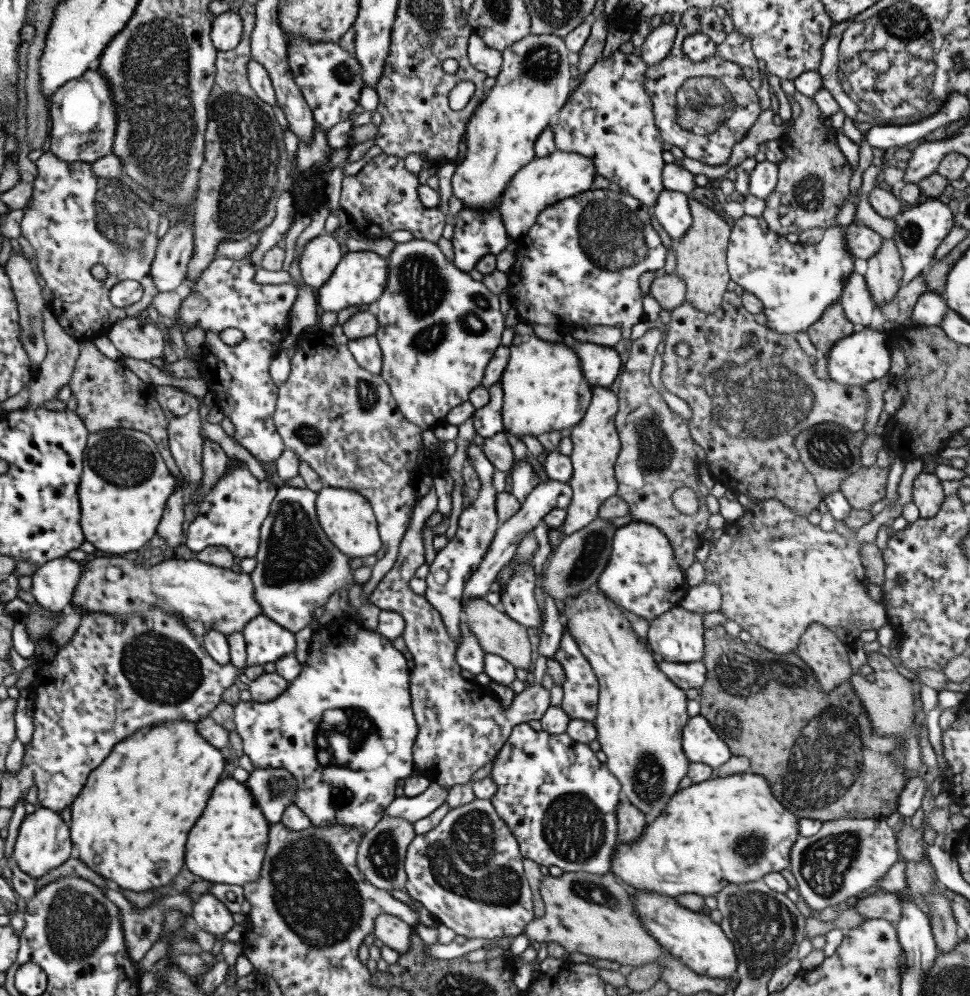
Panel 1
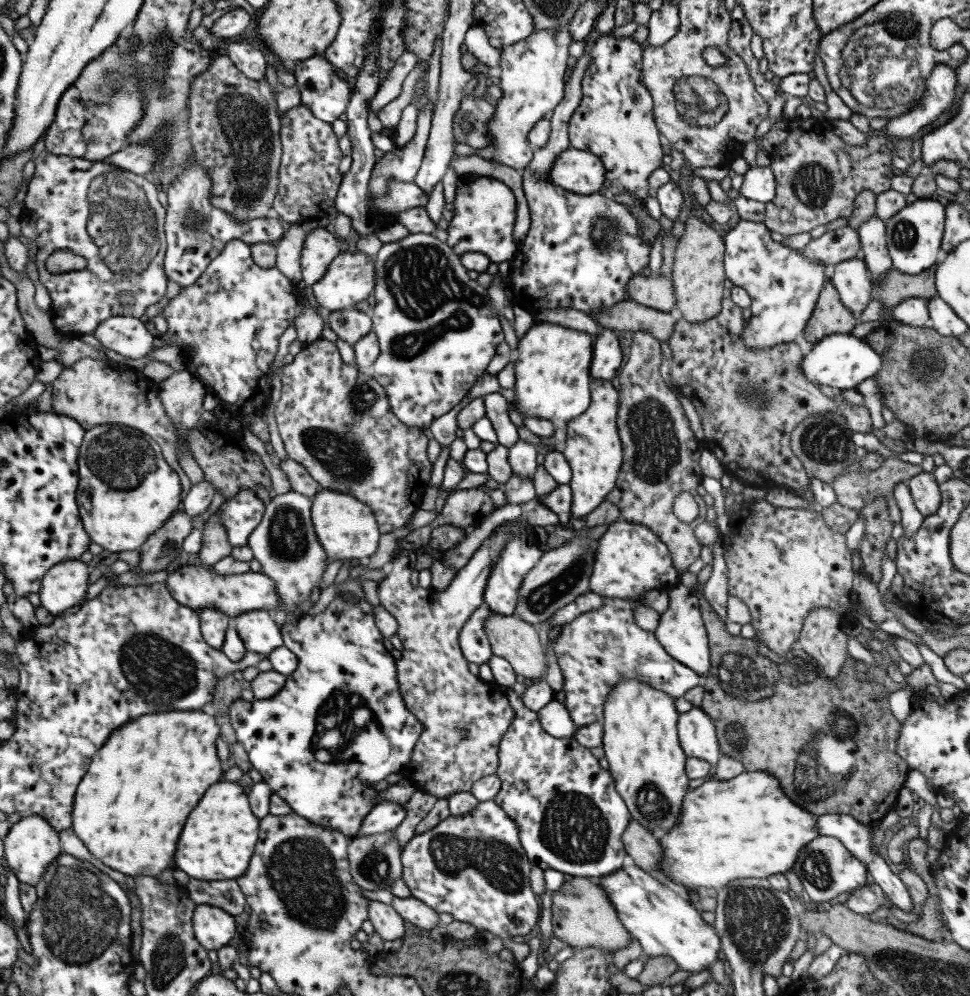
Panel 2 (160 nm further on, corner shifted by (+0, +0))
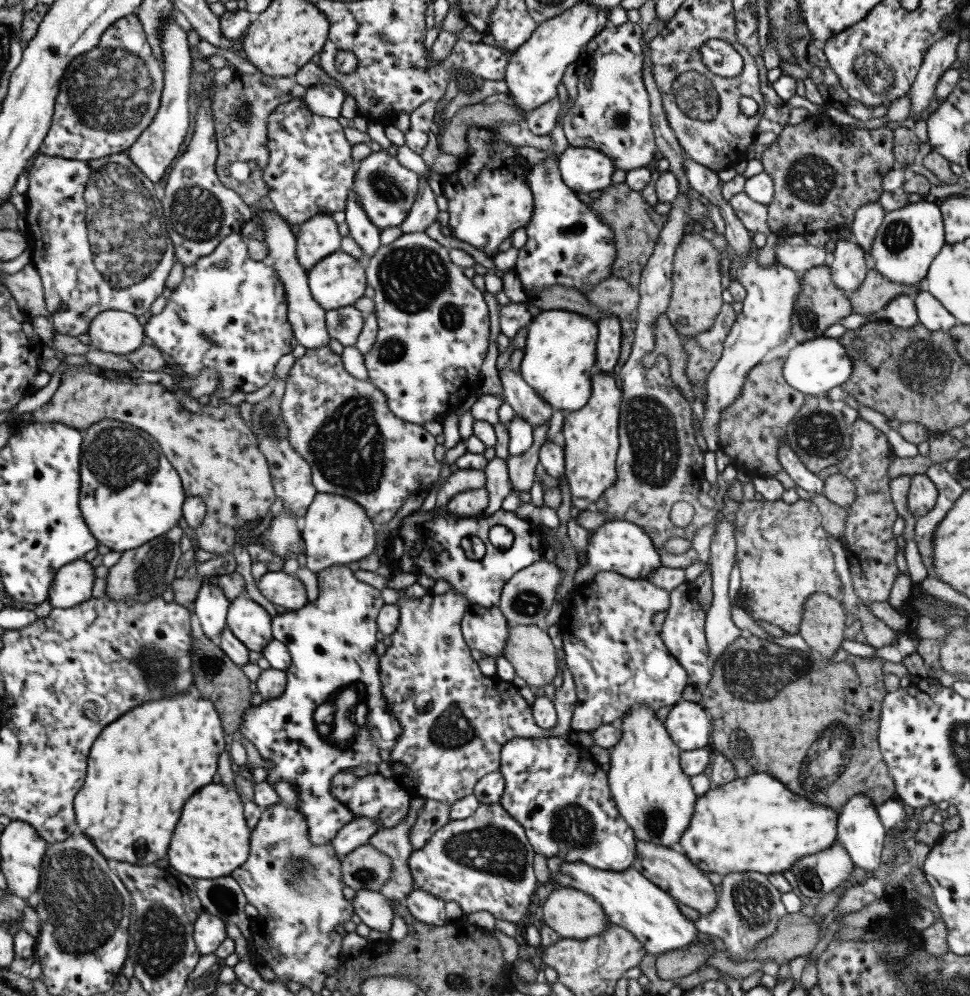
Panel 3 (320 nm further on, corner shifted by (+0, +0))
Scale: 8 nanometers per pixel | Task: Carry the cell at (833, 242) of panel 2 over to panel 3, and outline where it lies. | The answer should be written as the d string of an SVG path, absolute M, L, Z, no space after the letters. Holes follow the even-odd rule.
M783 242L774 248L774 260L799 274L815 266L829 264L831 258L825 254L823 247L815 247L809 242L802 245Z

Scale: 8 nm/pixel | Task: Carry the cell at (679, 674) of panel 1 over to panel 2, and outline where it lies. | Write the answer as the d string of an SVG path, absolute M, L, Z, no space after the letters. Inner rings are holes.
M649 589L643 591L638 597L626 599L602 597L602 604L599 610L589 610L585 614L579 614L571 622L563 624L557 638L550 642L563 678L562 690L565 694L565 705L563 706L577 727L602 720L603 703L621 676L641 680L641 683L647 683L649 687L655 687L657 691L663 691L675 699L683 696L687 690L701 685L702 678L697 673L665 654L652 632L645 632L633 622L633 609L636 606L649 607L659 614L665 611L668 604L666 591Z

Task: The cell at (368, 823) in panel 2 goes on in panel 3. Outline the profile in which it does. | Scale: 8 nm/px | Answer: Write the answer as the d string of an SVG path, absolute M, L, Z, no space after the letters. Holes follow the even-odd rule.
M365 816L354 818L347 824L344 824L333 835L333 838L330 838L330 845L333 847L338 858L341 859L354 848L367 843L369 837L377 830L379 828L376 820Z

